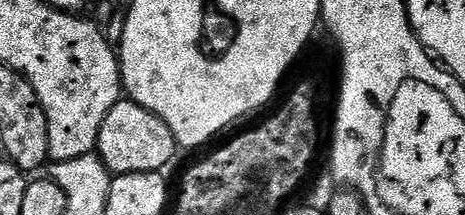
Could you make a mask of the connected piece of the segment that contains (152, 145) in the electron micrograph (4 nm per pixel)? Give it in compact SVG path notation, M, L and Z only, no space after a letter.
M122 100L107 112L103 128L99 128L96 153L114 176L156 174L166 169L164 166L179 153L179 147L171 128L159 116L147 112L147 108L135 101Z

